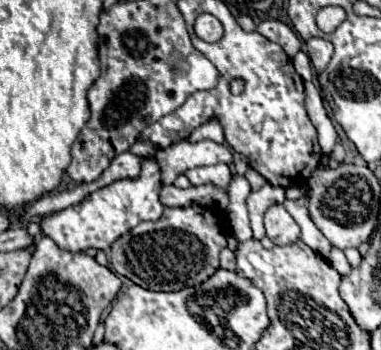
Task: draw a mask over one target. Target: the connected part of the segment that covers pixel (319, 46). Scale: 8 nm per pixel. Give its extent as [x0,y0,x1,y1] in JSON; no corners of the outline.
[305,37,333,73]

